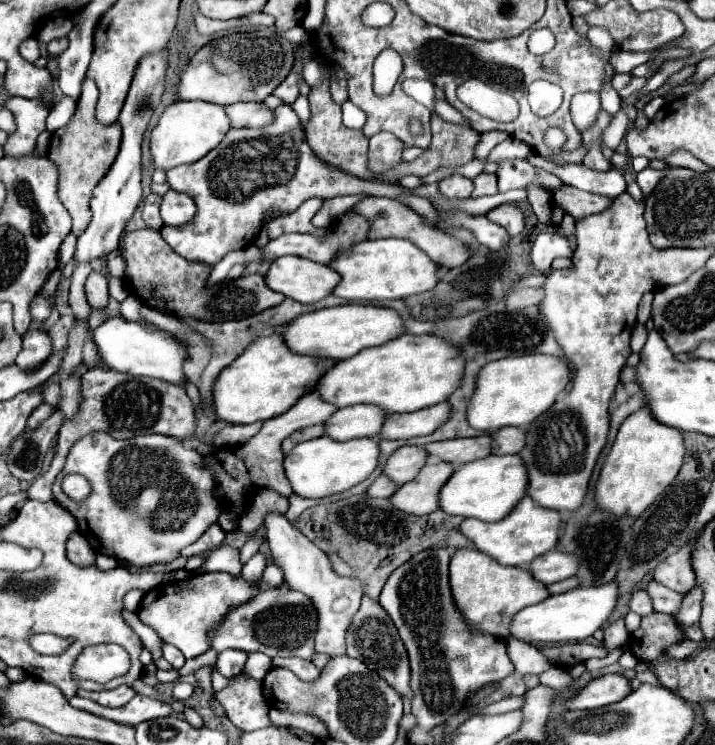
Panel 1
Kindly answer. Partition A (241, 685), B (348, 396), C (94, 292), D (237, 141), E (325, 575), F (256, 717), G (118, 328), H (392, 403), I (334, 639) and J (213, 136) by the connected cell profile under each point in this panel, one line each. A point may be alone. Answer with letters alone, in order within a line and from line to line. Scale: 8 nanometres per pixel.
A F
B H
C
D
E I
G
J

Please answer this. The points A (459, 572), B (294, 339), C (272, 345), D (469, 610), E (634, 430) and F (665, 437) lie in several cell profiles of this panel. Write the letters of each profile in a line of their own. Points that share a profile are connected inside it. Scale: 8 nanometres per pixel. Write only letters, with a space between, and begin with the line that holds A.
A D
B
C
E F

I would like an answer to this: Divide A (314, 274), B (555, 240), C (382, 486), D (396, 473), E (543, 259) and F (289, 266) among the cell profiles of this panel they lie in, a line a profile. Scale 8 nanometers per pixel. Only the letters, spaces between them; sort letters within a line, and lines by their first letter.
A F
B E
C
D

